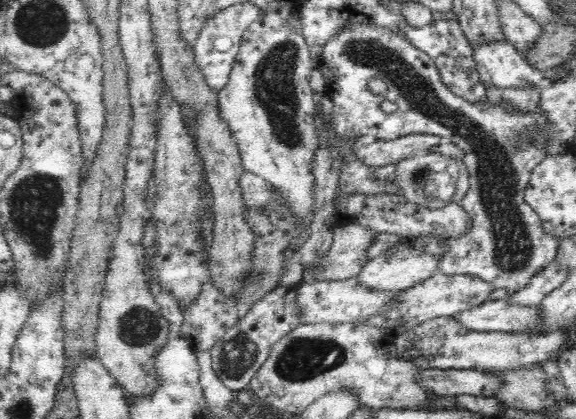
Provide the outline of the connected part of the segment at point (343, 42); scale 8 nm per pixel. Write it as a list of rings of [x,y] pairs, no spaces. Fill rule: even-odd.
[[[352,22],[347,28],[340,30],[337,34],[334,34],[322,47],[321,47],[321,58],[319,64],[316,67],[323,74],[323,79],[327,85],[326,95],[330,96],[333,103],[333,113],[332,113],[332,126],[336,130],[336,134],[342,137],[360,137],[362,135],[373,135],[376,139],[396,139],[412,132],[422,132],[423,134],[438,135],[440,137],[450,137],[452,141],[460,147],[464,153],[474,153],[476,152],[476,169],[470,169],[470,185],[461,201],[462,209],[468,214],[469,217],[469,228],[467,232],[463,234],[447,237],[442,239],[445,245],[445,252],[439,259],[438,268],[440,272],[445,275],[463,275],[471,274],[492,283],[495,289],[508,290],[508,297],[514,295],[516,291],[526,287],[530,283],[530,279],[534,278],[539,271],[544,270],[546,264],[552,261],[557,254],[559,248],[560,239],[555,239],[552,235],[548,235],[542,229],[542,223],[538,214],[525,202],[525,191],[534,167],[540,163],[546,156],[546,143],[548,143],[548,138],[540,134],[540,129],[542,125],[546,123],[546,114],[542,112],[540,108],[540,98],[541,92],[548,87],[552,81],[544,79],[538,87],[524,87],[524,89],[502,89],[501,87],[487,88],[485,95],[485,102],[480,104],[480,102],[470,102],[462,97],[454,95],[440,80],[440,74],[438,74],[438,69],[433,59],[425,51],[420,51],[417,47],[414,47],[405,37],[398,36],[398,34],[378,25],[370,24],[370,22]],[[370,79],[382,79],[387,85],[387,91],[384,95],[374,95],[368,87],[368,81]],[[382,101],[390,101],[396,106],[395,111],[390,115],[385,114],[380,108]]]

